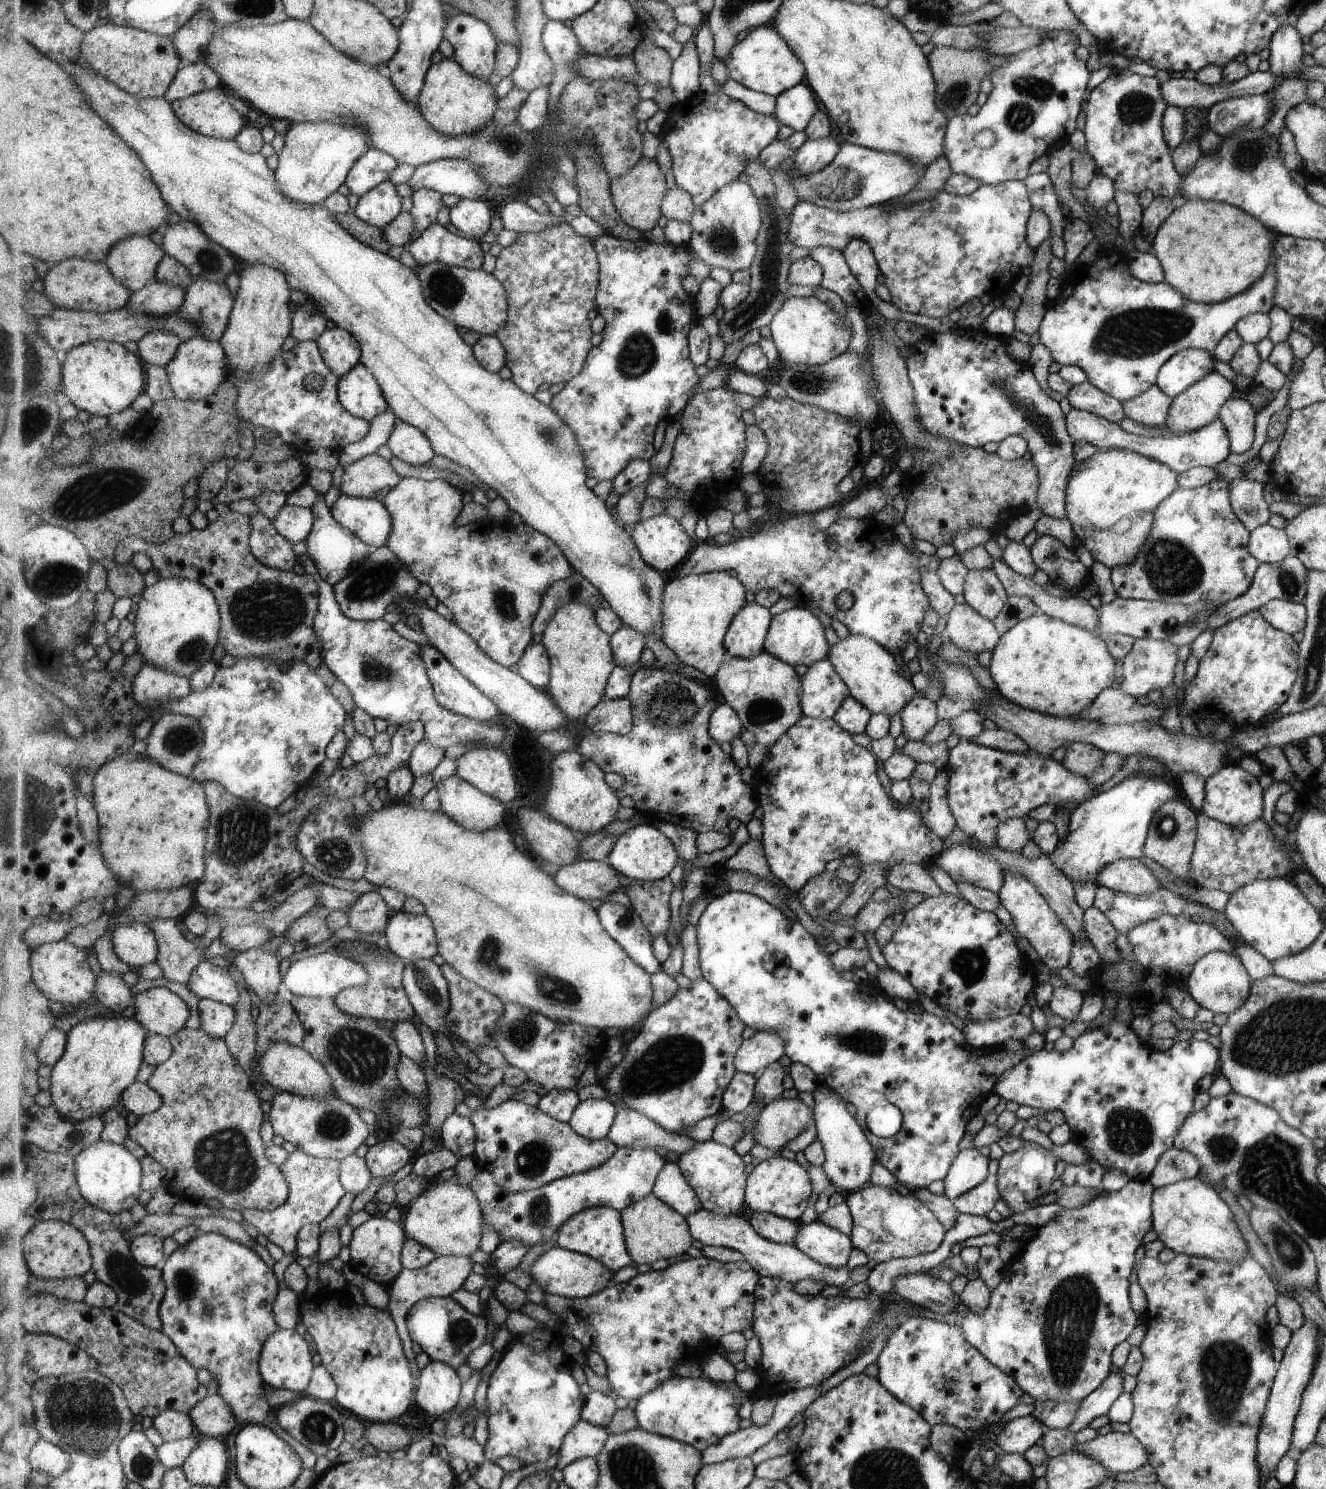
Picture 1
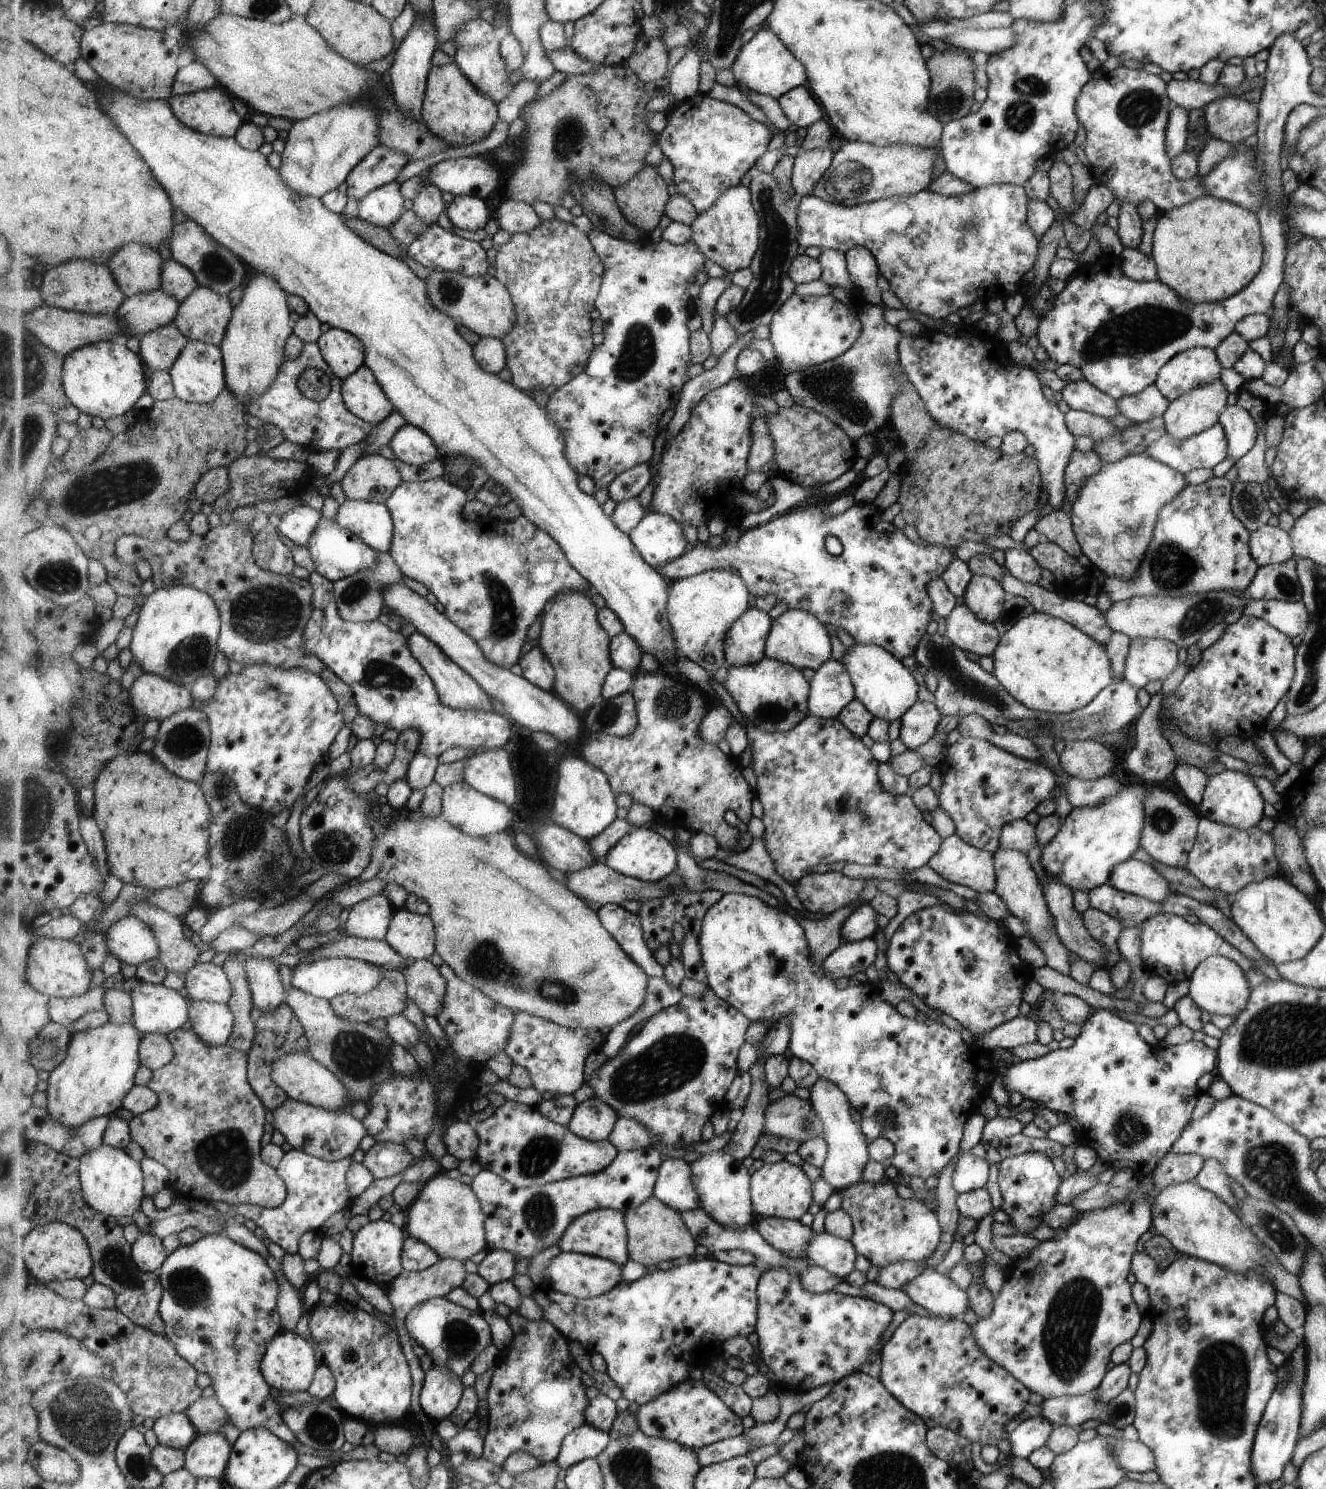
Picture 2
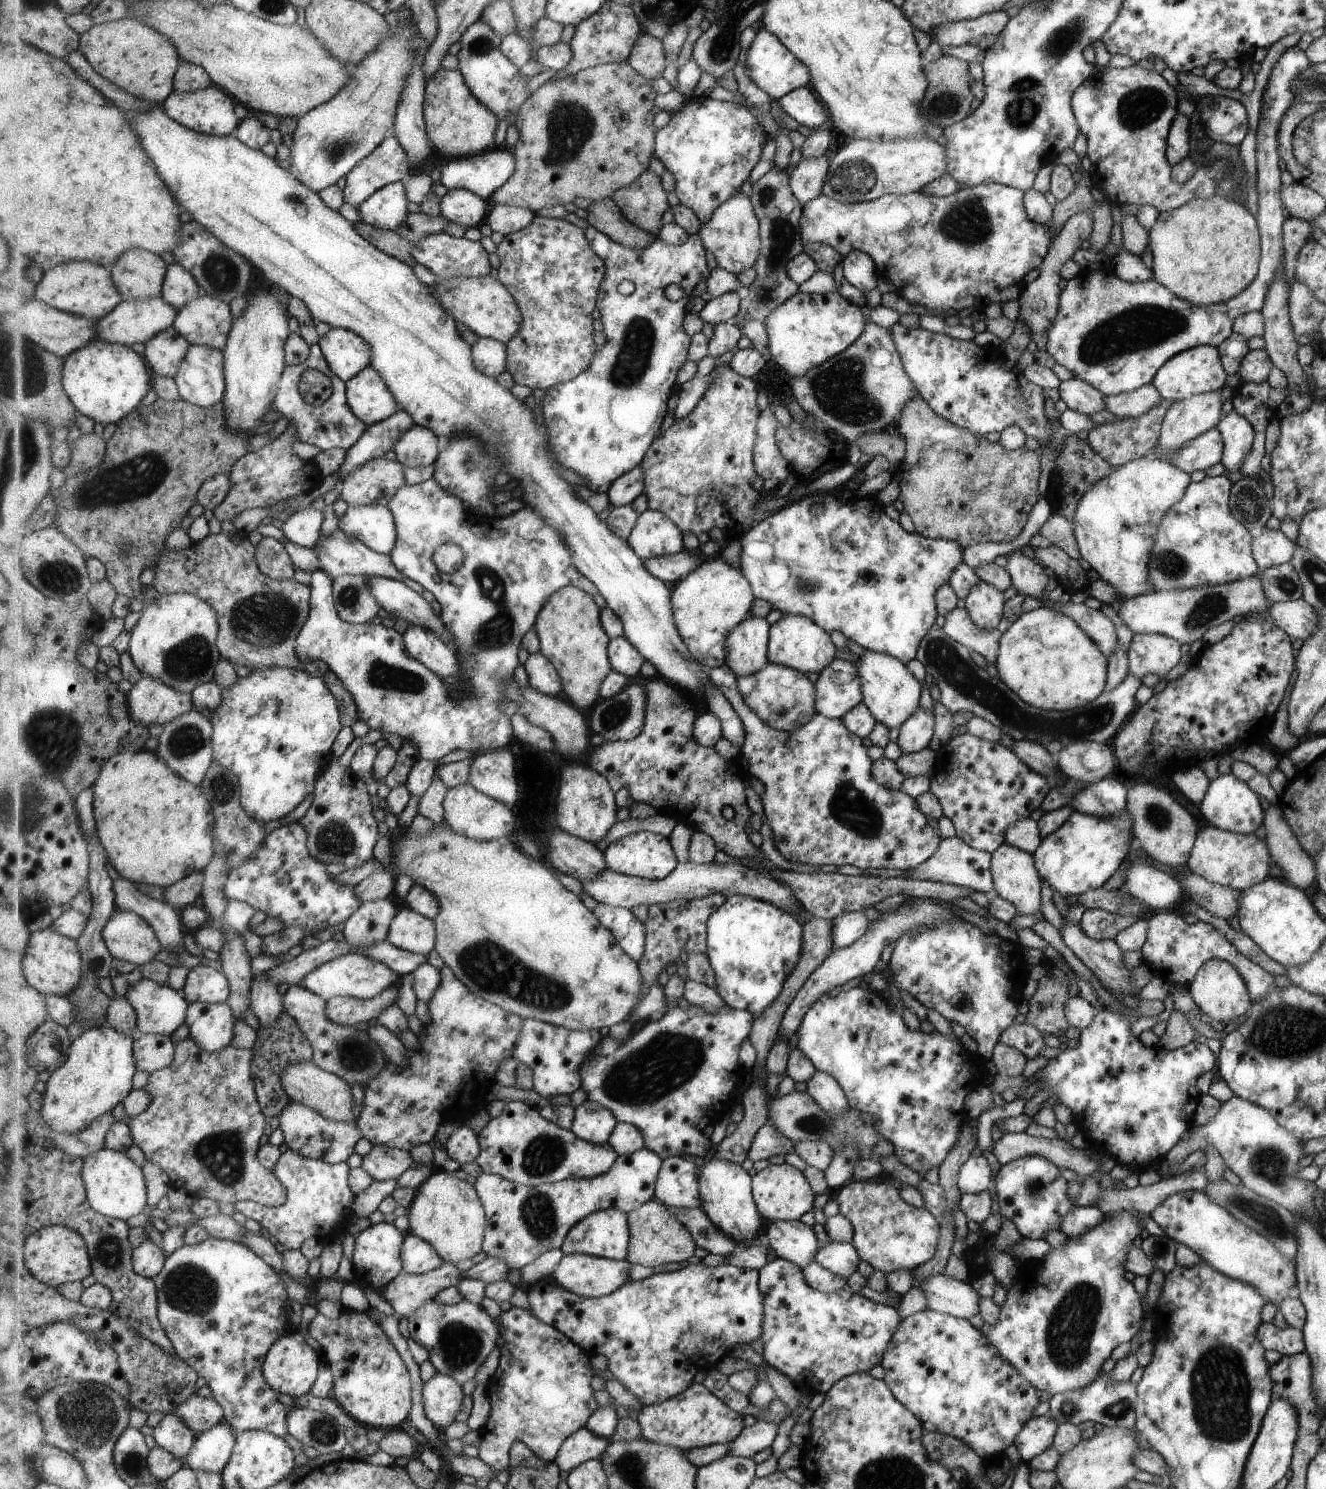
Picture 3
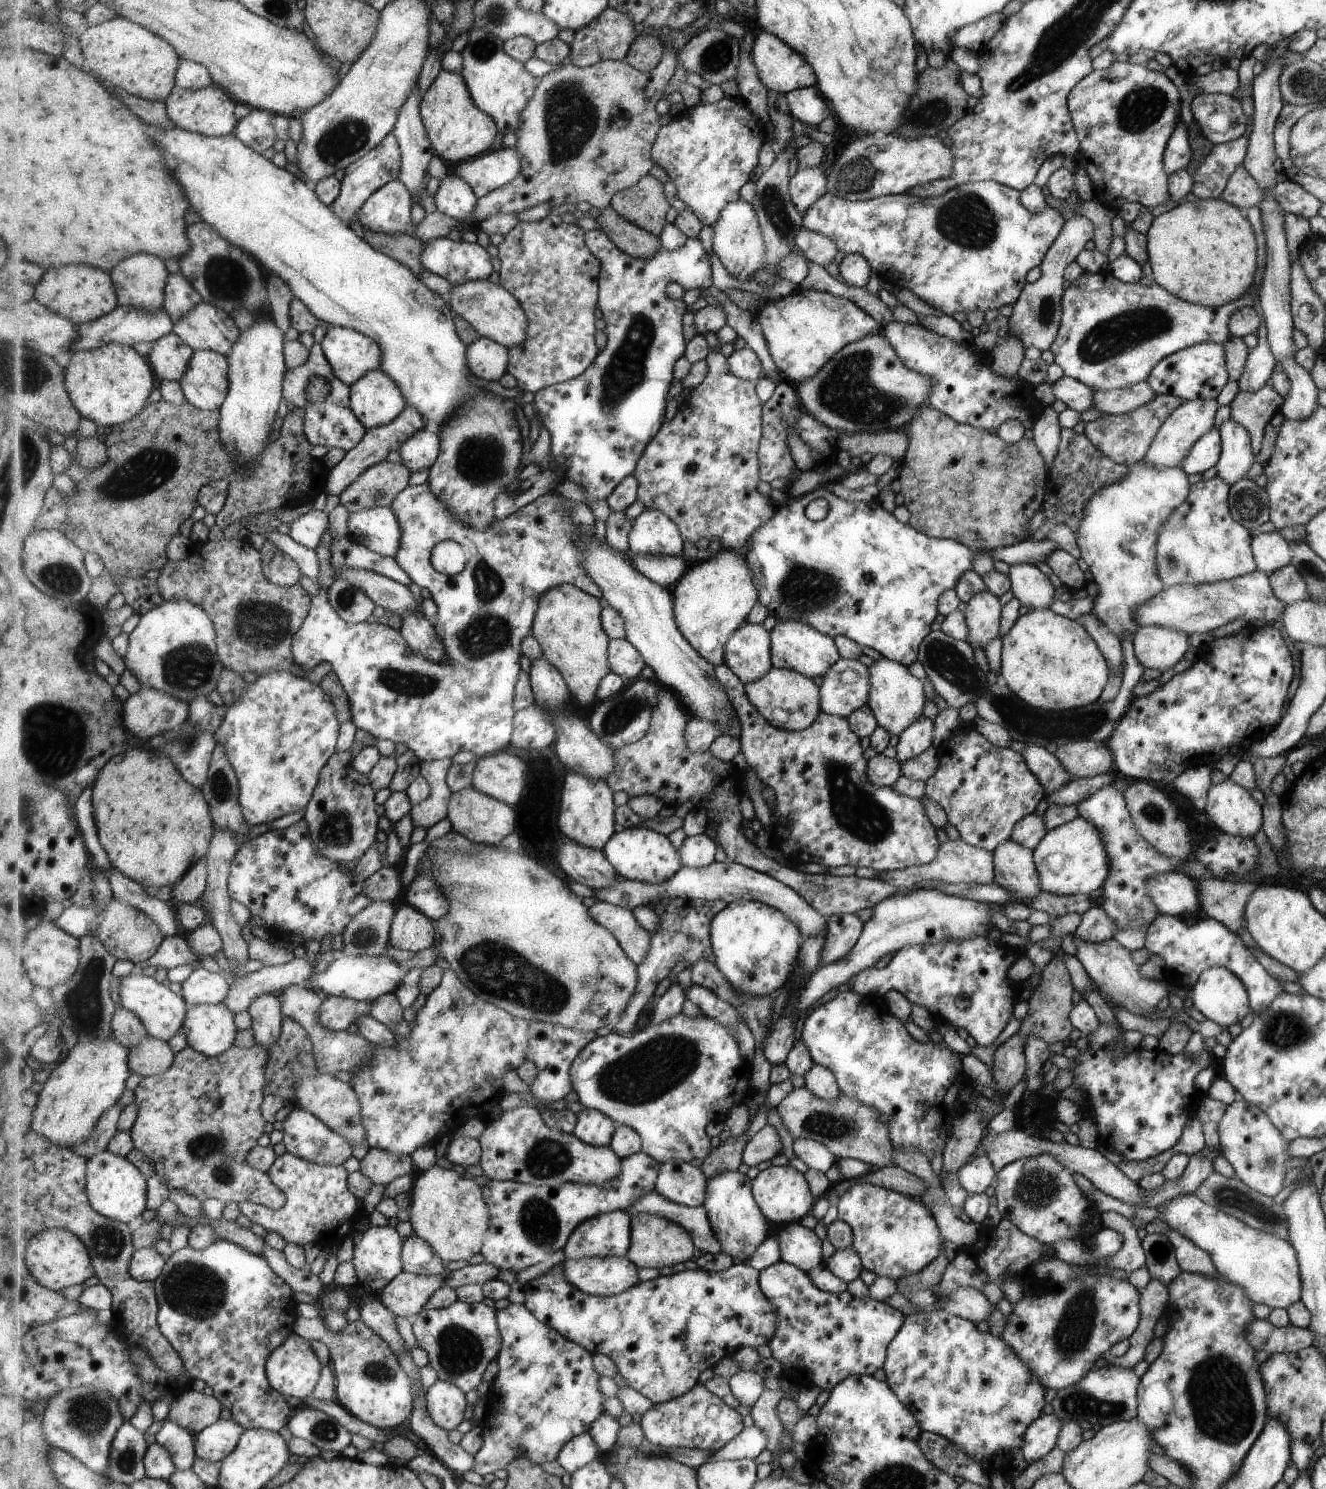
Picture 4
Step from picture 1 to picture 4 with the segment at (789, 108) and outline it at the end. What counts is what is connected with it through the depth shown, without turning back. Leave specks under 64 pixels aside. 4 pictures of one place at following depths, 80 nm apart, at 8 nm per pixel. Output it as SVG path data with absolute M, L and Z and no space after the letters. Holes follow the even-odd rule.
M816 86L795 89L786 95L794 118L811 127L817 127L823 118L831 115Z

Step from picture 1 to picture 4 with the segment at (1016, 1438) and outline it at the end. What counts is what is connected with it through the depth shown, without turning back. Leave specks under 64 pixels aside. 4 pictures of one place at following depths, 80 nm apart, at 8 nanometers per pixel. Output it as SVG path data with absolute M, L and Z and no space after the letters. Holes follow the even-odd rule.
M1055 1413L1042 1414L1025 1429L1023 1442L1020 1446L1025 1462L1030 1465L1039 1461L1053 1447L1063 1428L1064 1422Z

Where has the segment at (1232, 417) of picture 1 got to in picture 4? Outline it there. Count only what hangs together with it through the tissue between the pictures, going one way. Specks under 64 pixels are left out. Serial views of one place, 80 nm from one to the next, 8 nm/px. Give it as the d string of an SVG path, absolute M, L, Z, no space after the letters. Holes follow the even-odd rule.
M1230 418L1219 426L1219 434L1220 456L1214 465L1215 476L1232 485L1245 476L1254 462L1250 438L1245 428Z

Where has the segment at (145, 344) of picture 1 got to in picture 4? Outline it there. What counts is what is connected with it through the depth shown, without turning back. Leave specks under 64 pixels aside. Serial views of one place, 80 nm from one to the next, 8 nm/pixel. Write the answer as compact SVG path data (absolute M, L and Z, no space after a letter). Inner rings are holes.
M169 333L153 343L147 357L158 380L180 381L195 351L180 336Z

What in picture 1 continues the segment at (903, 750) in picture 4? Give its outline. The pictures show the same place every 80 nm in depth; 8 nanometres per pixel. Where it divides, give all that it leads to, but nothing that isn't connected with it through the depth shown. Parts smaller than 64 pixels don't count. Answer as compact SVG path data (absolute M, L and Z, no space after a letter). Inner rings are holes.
M927 697L912 698L899 716L902 722L902 734L904 742L909 740L922 740L938 721L935 718L935 702Z

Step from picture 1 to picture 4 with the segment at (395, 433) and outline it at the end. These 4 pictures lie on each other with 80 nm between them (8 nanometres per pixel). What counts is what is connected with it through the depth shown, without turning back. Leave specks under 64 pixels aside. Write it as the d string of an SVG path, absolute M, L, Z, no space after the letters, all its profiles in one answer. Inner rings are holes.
M423 429L416 432L399 449L402 462L412 471L430 470L441 454L441 439L439 434Z

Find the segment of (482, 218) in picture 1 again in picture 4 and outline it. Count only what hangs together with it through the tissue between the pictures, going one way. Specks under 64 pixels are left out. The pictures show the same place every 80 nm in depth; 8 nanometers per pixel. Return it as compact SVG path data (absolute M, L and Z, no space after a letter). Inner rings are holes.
M446 175L433 197L437 210L459 220L472 217L480 200L473 187L457 175Z

